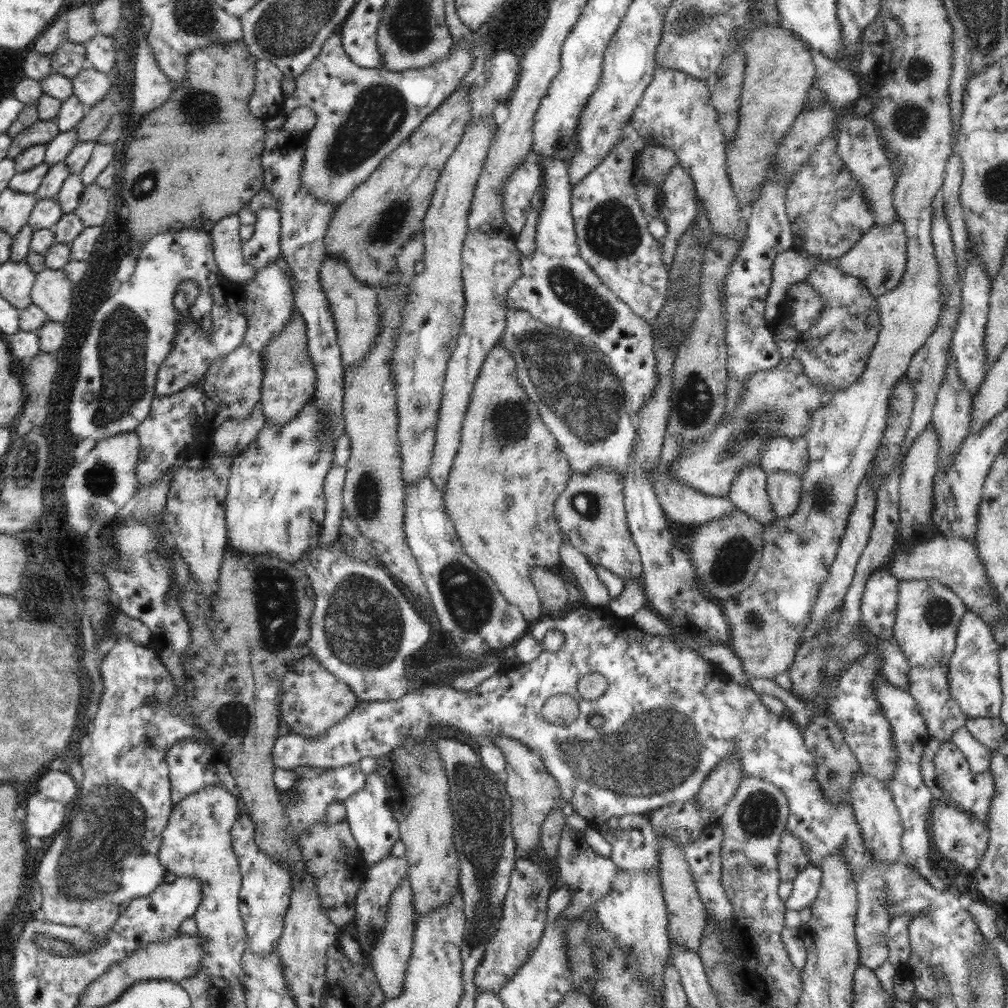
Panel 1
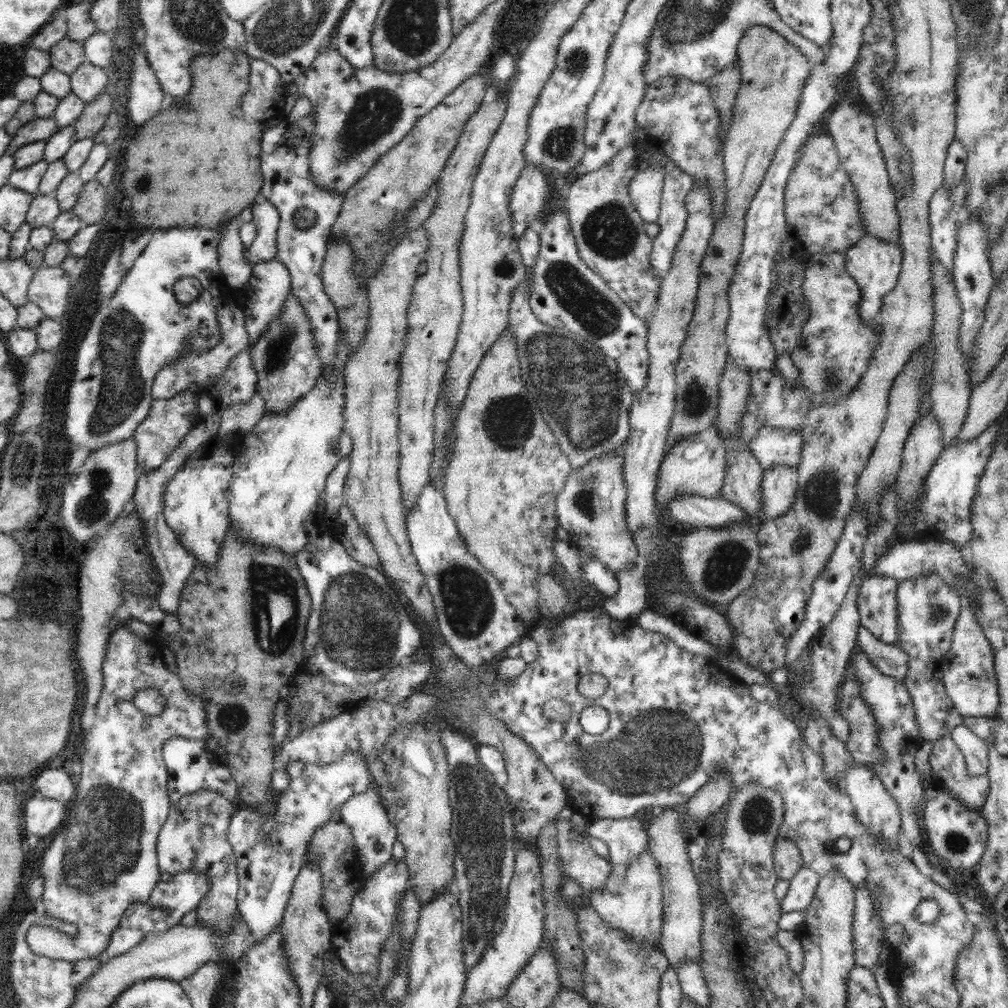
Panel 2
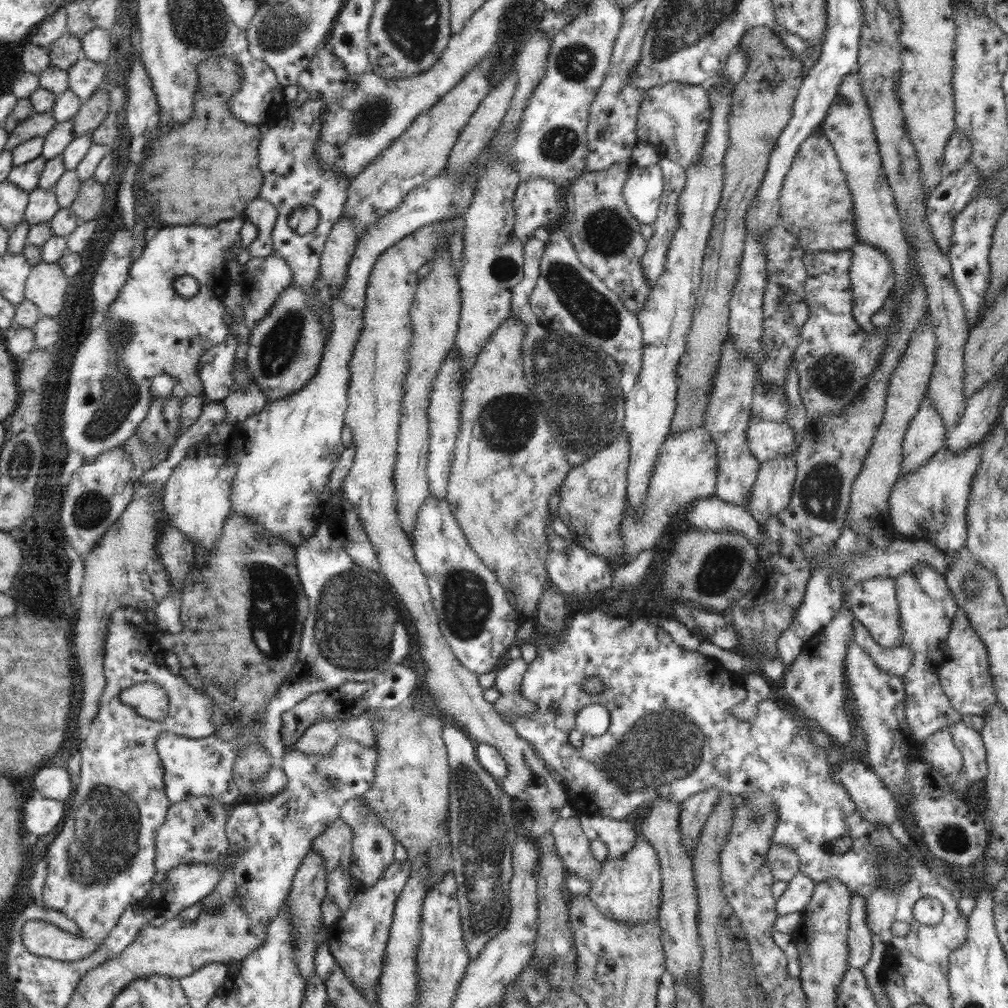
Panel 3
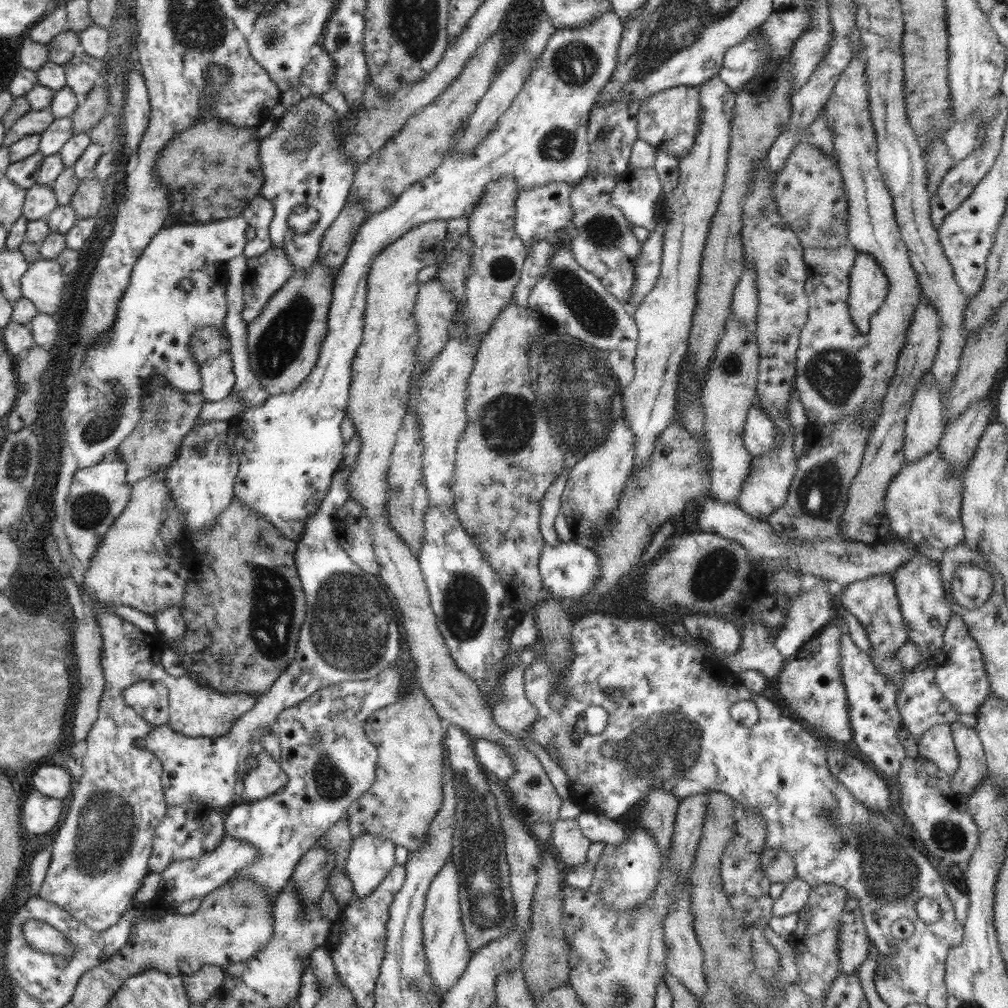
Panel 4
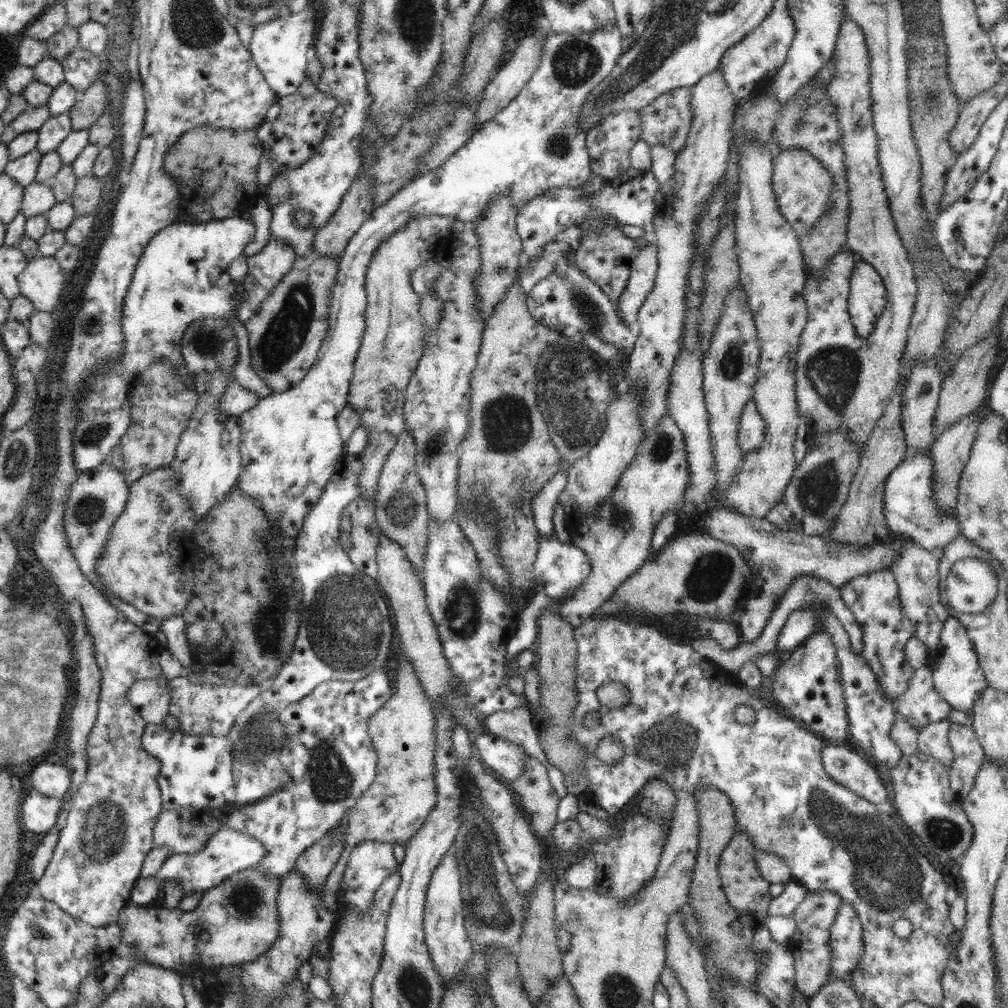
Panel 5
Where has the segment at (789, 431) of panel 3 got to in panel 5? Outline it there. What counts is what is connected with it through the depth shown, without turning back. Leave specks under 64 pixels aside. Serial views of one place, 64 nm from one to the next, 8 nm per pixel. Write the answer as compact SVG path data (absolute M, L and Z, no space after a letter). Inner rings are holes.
M748 401L744 405L737 430L737 441L744 453L757 450L764 440L765 430L766 422L757 411L756 403Z

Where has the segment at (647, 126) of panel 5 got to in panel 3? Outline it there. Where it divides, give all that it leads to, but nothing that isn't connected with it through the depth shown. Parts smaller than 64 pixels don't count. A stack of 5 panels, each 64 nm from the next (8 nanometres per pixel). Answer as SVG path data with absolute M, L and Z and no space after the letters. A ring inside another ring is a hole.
M668 82L646 90L637 114L637 142L652 146L684 168L699 163L702 146L711 121L708 88L700 85Z

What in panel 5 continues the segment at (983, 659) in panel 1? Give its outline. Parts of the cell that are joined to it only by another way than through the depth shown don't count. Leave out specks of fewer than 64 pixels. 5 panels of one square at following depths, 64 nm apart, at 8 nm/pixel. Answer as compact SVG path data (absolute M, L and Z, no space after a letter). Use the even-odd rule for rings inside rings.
M949 617L942 628L939 653L940 660L932 671L934 688L953 709L970 711L980 693L988 686L988 682L980 668L978 655L966 633L966 627L954 617Z

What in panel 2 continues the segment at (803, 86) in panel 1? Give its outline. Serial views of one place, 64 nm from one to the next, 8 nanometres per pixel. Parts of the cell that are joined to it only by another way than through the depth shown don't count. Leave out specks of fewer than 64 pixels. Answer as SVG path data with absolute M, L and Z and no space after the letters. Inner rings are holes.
M755 25L745 31L738 46L737 58L742 70L742 82L735 96L733 118L725 136L723 148L723 167L726 185L725 211L723 217L715 222L714 232L710 237L708 248L703 256L698 274L698 292L686 338L680 349L679 359L675 364L676 394L675 409L671 418L671 425L667 434L665 454L683 438L705 431L713 426L719 408L720 381L728 358L726 344L726 329L729 321L728 289L735 274L736 265L743 247L745 233L745 214L748 207L763 183L766 171L771 165L782 138L786 136L787 128L792 124L799 105L803 86L812 74L813 65L798 51L798 47L788 43L776 31Z

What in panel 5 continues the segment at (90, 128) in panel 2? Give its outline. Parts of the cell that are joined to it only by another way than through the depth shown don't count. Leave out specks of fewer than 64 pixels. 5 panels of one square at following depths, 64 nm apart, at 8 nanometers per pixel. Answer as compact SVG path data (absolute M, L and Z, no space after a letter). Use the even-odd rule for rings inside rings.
M96 80L86 91L77 91L77 101L67 112L74 131L88 129L110 103L102 81Z

